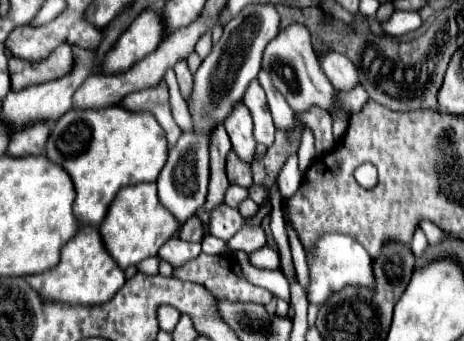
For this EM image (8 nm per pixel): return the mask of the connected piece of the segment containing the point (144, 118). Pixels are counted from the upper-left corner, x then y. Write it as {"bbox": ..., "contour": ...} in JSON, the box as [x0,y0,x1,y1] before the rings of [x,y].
{"bbox":[46,105,168,227],"contour":[[[120,105],[84,111],[70,109],[52,125],[46,157],[70,173],[76,187],[74,213],[78,221],[98,227],[120,187],[158,179],[168,157],[168,141],[156,117],[146,111],[136,113]]]}

